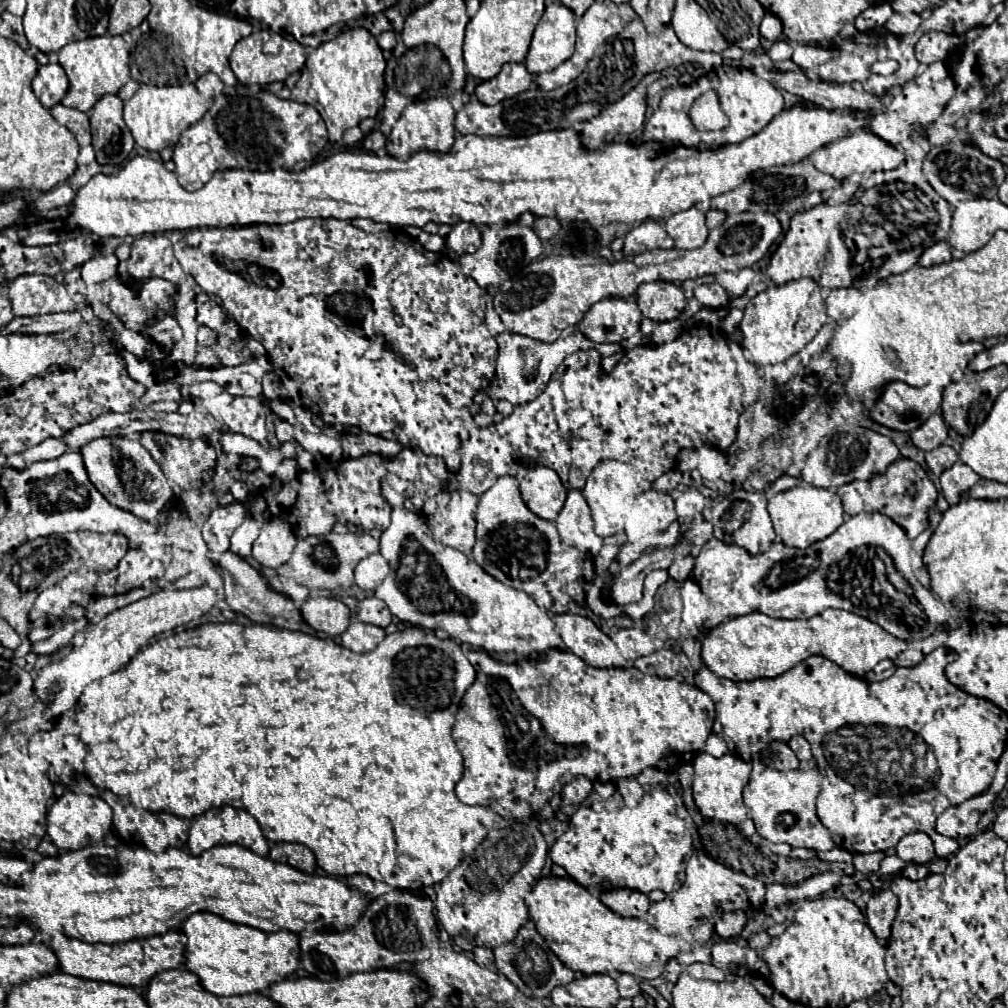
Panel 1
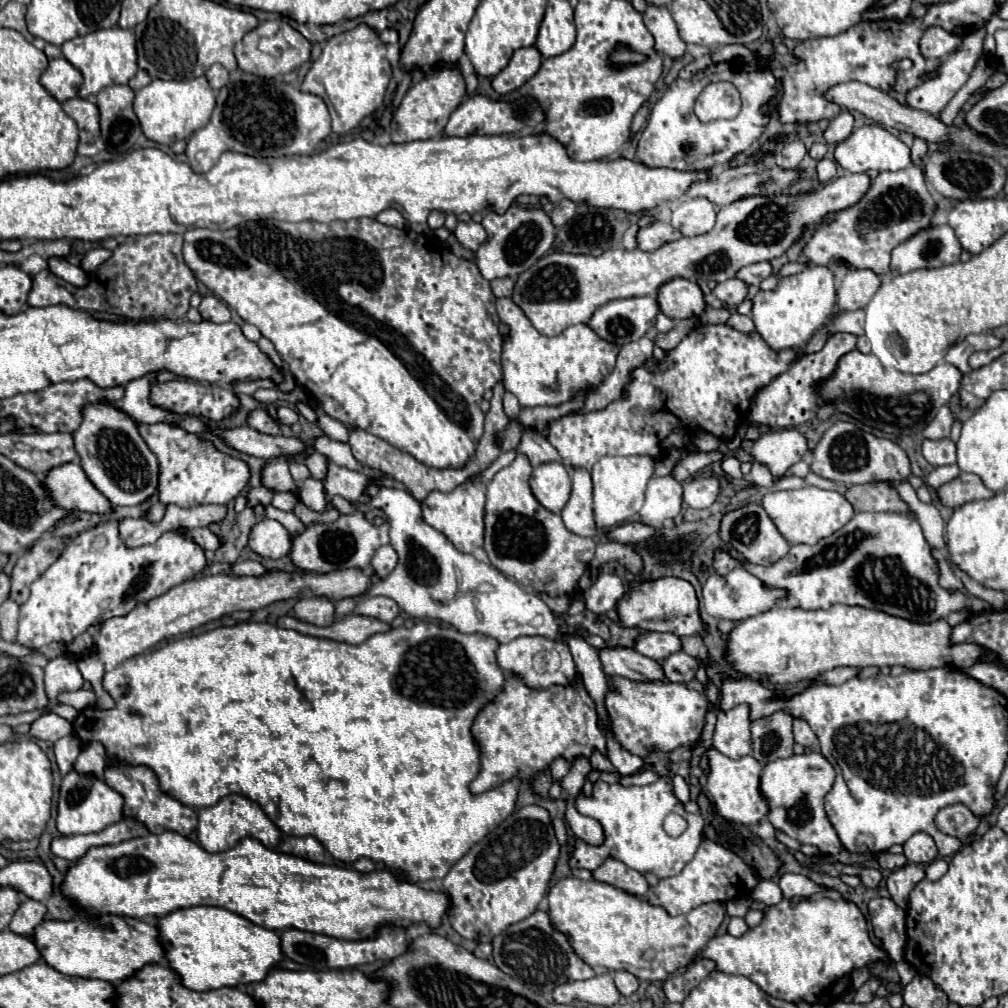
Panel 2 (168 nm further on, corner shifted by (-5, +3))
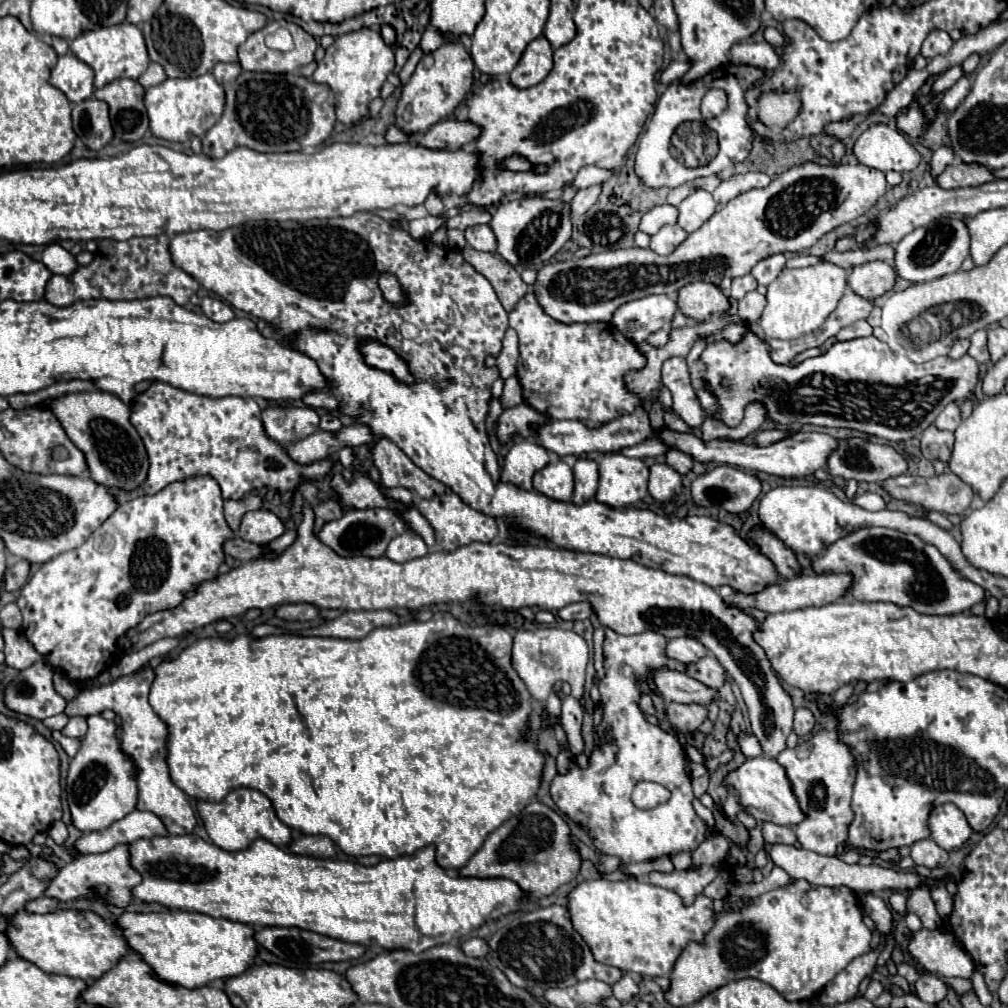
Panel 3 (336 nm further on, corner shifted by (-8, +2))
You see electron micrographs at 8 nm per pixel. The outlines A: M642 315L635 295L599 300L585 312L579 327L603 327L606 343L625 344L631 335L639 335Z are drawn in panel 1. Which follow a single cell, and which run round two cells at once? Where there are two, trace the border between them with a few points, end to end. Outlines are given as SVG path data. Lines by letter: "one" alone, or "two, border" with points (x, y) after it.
A: one

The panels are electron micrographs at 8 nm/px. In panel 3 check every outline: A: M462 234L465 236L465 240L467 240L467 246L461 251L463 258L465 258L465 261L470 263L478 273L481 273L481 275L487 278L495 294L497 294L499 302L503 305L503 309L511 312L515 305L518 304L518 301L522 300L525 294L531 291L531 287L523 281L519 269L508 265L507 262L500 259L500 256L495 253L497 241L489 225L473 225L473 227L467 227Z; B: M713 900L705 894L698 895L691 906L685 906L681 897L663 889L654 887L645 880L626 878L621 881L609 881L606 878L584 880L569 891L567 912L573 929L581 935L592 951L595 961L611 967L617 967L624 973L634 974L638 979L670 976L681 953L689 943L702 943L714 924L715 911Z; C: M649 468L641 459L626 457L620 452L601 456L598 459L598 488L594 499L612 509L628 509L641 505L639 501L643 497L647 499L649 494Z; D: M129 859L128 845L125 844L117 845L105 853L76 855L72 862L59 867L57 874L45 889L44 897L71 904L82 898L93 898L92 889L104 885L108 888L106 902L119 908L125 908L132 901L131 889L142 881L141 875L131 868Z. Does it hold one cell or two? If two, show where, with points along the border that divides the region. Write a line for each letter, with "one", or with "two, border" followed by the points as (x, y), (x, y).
A: two, border (467, 244), (470, 244), (477, 250), (494, 253)
B: one
C: one
D: one

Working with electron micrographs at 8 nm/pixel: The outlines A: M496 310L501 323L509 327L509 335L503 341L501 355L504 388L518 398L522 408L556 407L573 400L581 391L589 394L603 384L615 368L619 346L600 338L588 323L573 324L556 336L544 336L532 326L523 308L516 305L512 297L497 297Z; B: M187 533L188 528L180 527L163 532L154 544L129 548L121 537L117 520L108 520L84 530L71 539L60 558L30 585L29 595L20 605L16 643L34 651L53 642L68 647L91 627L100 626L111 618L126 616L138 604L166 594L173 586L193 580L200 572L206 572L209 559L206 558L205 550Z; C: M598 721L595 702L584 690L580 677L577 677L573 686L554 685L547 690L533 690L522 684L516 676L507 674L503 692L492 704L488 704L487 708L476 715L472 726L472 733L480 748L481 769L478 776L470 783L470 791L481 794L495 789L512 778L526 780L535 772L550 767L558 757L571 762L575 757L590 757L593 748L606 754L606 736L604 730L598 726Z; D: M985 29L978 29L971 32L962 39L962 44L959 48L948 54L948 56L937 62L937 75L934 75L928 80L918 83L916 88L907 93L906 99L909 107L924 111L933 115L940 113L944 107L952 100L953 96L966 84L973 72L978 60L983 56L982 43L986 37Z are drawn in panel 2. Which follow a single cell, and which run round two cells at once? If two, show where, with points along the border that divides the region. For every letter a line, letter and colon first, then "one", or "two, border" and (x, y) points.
A: one
B: one
C: one
D: one

